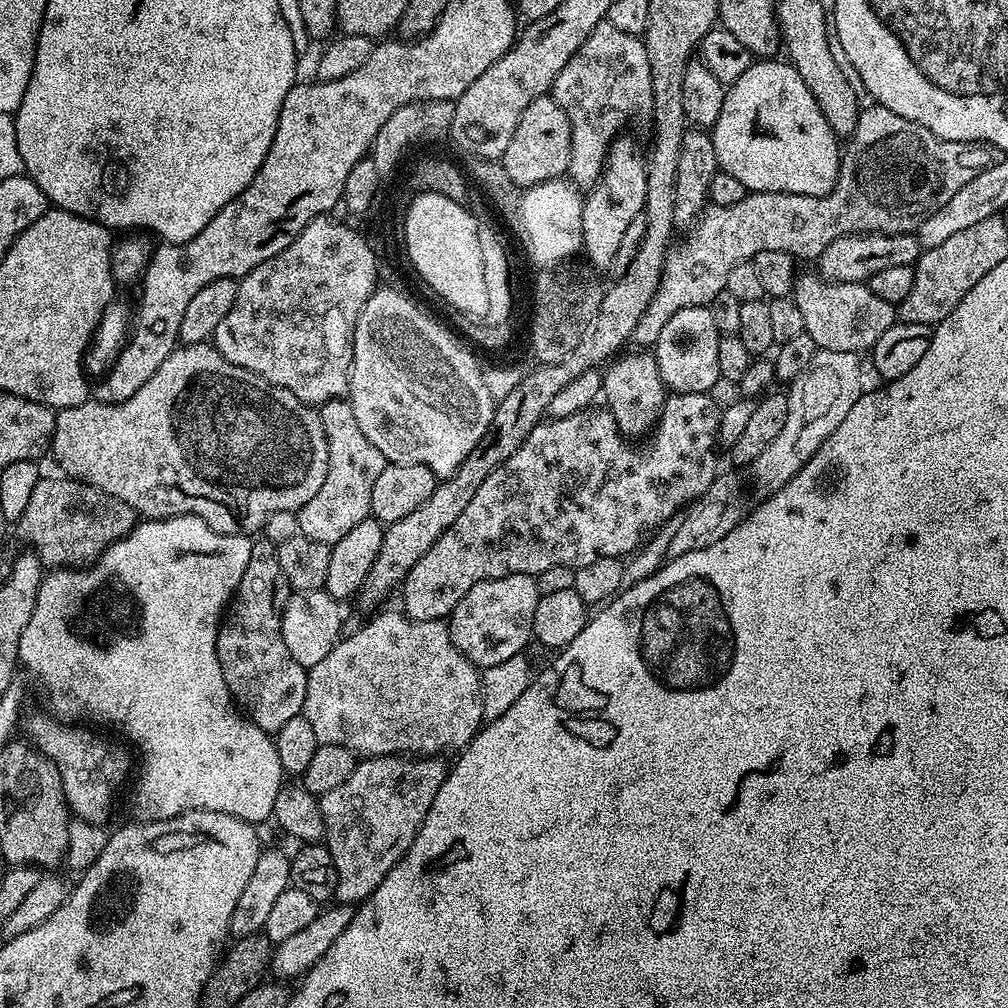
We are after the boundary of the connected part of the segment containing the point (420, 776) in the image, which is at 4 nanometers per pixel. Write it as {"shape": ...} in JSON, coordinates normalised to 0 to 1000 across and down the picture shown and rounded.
{"shape":[[[433,748],[361,752],[354,757],[351,768],[347,768],[347,772],[339,776],[339,780],[316,791],[315,797],[321,816],[320,836],[327,851],[331,851],[332,892],[336,896],[353,899],[364,893],[371,883],[375,883],[381,868],[401,850],[427,804],[427,796],[431,796],[431,788],[435,788],[435,780],[438,780],[440,775],[442,758],[437,754],[439,753]]]}

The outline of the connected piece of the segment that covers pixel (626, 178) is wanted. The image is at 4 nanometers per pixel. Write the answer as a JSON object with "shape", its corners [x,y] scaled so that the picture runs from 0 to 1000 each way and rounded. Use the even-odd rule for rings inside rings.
{"shape":[[[616,133],[608,139],[595,180],[578,195],[577,250],[582,261],[592,268],[603,266],[617,254],[621,227],[625,220],[636,217],[641,200],[643,165],[640,152],[623,136]]]}

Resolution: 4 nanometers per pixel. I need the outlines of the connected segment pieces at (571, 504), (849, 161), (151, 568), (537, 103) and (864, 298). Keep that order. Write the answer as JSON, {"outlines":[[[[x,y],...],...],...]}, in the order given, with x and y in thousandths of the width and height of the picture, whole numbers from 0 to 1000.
{"outlines":[[[[672,389],[664,392],[660,396],[659,405],[655,409],[655,416],[652,417],[649,428],[639,438],[643,440],[637,441],[636,444],[630,444],[627,441],[630,439],[624,438],[615,430],[609,419],[609,411],[599,403],[579,405],[573,411],[565,411],[565,415],[554,415],[553,417],[544,415],[532,421],[530,427],[526,427],[522,438],[518,438],[518,442],[514,442],[514,446],[510,446],[510,450],[506,450],[506,454],[502,454],[502,458],[495,460],[486,470],[486,474],[482,474],[482,478],[478,478],[478,482],[474,482],[474,490],[470,490],[470,494],[463,500],[462,506],[458,506],[458,510],[454,510],[450,522],[446,522],[446,526],[442,526],[438,530],[438,534],[435,534],[435,538],[431,538],[431,542],[427,542],[427,546],[423,546],[423,550],[419,550],[419,554],[415,554],[415,558],[411,558],[411,562],[405,566],[405,572],[399,577],[401,610],[409,615],[440,615],[447,611],[450,601],[454,601],[454,597],[458,597],[458,593],[462,593],[466,581],[474,581],[474,577],[479,575],[502,573],[506,569],[522,569],[533,572],[538,565],[546,565],[546,562],[562,562],[572,564],[577,562],[585,562],[585,558],[593,558],[593,554],[622,553],[622,548],[629,547],[638,538],[642,528],[649,527],[654,520],[661,519],[667,511],[670,513],[680,502],[688,499],[696,490],[700,490],[700,486],[704,486],[704,482],[710,476],[712,471],[710,428],[714,422],[716,405],[713,400],[710,402],[705,397],[706,395],[700,389],[692,391]]],[[[866,102],[864,106],[858,106],[854,110],[851,125],[836,148],[833,160],[833,176],[830,177],[829,184],[825,186],[823,192],[801,194],[800,192],[784,192],[783,190],[742,190],[736,196],[736,200],[728,200],[726,210],[718,210],[718,270],[724,270],[722,266],[728,268],[730,254],[734,254],[734,226],[738,226],[738,222],[742,222],[742,250],[747,250],[749,254],[756,252],[756,248],[776,248],[780,252],[790,255],[791,259],[802,258],[802,260],[806,260],[815,252],[815,248],[819,248],[819,244],[823,244],[823,240],[827,240],[827,236],[852,234],[854,230],[877,230],[880,234],[888,230],[904,231],[918,216],[926,214],[932,206],[938,204],[938,200],[942,200],[942,196],[946,196],[946,192],[950,192],[950,188],[954,188],[954,185],[958,185],[958,181],[970,177],[970,173],[974,173],[974,169],[982,169],[982,165],[994,161],[998,157],[997,151],[993,147],[987,147],[985,143],[932,139],[919,125],[895,117],[895,113],[887,113],[887,109],[879,109],[879,105]]],[[[170,512],[164,516],[144,515],[136,519],[120,536],[114,536],[96,556],[92,556],[82,565],[52,565],[40,576],[34,609],[30,609],[26,625],[22,625],[19,658],[23,662],[25,659],[36,670],[37,677],[44,682],[44,690],[52,701],[49,702],[51,709],[64,716],[108,718],[109,721],[116,722],[121,729],[128,730],[139,741],[139,758],[143,763],[139,766],[135,791],[131,794],[131,806],[135,809],[132,811],[136,814],[168,813],[183,806],[219,806],[243,813],[245,817],[258,819],[262,813],[265,814],[269,811],[272,804],[272,792],[276,792],[284,774],[280,756],[276,756],[273,733],[257,722],[251,714],[247,714],[232,697],[224,681],[214,644],[218,616],[234,589],[236,577],[240,577],[240,569],[244,569],[244,558],[248,558],[250,541],[251,537],[247,533],[208,526],[208,522],[204,522],[204,518],[200,518],[200,514],[195,512]]],[[[547,93],[530,97],[530,101],[518,109],[510,137],[506,137],[506,145],[502,145],[498,156],[505,181],[513,188],[523,188],[543,179],[555,179],[563,172],[564,161],[565,117],[562,117],[562,109],[554,105]]],[[[794,272],[790,275],[788,297],[792,308],[796,308],[799,329],[804,331],[804,335],[808,335],[811,346],[819,348],[860,350],[871,339],[871,335],[875,335],[875,331],[879,331],[879,327],[883,327],[883,323],[890,320],[891,317],[890,303],[879,300],[876,296],[871,296],[871,292],[867,292],[867,288],[863,288],[860,281],[857,280],[851,282],[831,280],[826,282],[810,272],[807,274]]]]}

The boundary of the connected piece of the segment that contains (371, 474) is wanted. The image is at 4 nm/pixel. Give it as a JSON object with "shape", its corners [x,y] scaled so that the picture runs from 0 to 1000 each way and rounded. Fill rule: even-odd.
{"shape":[[[344,396],[325,397],[316,402],[315,408],[325,439],[323,475],[315,485],[315,490],[312,490],[304,502],[297,504],[294,512],[297,531],[328,542],[347,530],[355,518],[368,513],[367,490],[375,470],[379,470],[386,458],[379,446],[375,446],[375,442],[371,442],[371,438],[359,431],[359,423],[355,423],[355,415],[351,415],[351,407]]]}

